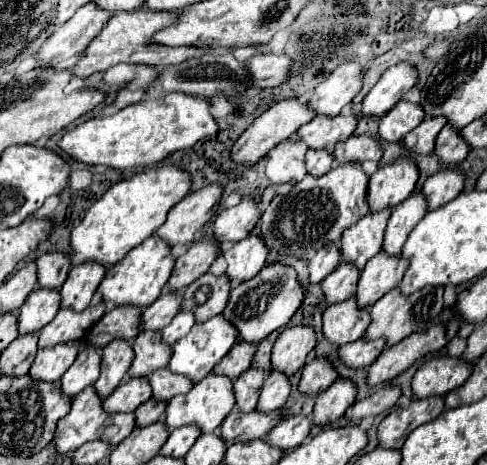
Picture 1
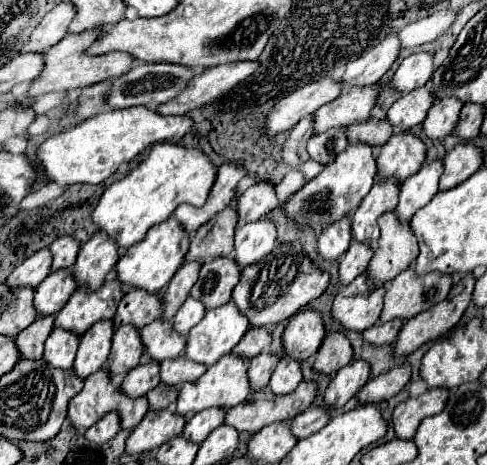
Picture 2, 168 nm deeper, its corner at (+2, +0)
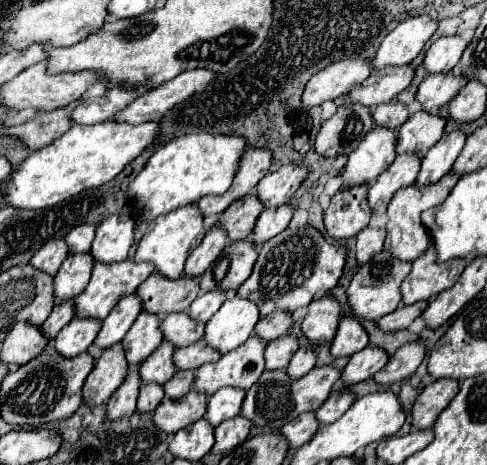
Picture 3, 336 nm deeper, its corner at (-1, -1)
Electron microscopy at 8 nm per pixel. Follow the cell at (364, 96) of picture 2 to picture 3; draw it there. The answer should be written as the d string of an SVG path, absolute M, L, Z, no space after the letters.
M410 64L388 66L388 68L382 68L380 72L372 72L362 84L350 90L350 102L360 102L370 108L382 102L390 102L410 86L414 72L416 70Z

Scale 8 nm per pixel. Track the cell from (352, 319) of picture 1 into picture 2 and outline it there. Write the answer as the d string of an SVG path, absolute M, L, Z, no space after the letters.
M359 275L355 281L339 289L331 307L331 317L339 321L343 329L361 333L377 323L383 309L383 295L383 287L371 291L365 285L365 275Z

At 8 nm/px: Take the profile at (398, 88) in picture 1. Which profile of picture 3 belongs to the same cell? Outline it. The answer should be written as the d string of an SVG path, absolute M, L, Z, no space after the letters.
M462 36L438 38L424 56L426 70L430 74L434 74L434 72L450 72L458 64L458 60L464 54L466 46L468 46L468 40L464 40Z

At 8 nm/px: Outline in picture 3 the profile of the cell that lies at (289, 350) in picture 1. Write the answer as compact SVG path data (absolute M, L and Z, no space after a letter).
M332 294L312 300L310 314L302 322L302 332L310 344L326 344L334 340L340 322L340 304Z

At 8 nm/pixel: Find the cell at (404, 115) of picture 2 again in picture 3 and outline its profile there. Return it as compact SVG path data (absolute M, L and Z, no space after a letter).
M452 72L430 74L420 84L416 98L418 98L422 110L436 114L440 110L440 106L448 104L448 100L452 100L452 96L456 96L456 92L460 92L460 88L464 88L464 84L468 84L468 80L460 80L460 76L452 76Z

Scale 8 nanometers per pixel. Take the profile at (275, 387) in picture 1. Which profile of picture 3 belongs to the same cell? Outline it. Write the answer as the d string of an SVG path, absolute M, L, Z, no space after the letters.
M304 344L292 358L292 362L288 364L288 376L290 378L300 378L306 372L310 372L316 366L316 352L312 344Z

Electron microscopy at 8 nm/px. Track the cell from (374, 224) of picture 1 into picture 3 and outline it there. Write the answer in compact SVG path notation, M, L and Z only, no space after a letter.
M398 154L396 160L370 186L368 202L372 210L386 212L386 206L392 200L394 192L402 186L410 186L416 182L420 164L422 164L422 158L418 158L416 154Z

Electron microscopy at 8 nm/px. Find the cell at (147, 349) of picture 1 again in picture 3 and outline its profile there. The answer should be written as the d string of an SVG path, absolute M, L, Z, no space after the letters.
M176 312L176 314L168 314L162 320L160 328L168 342L172 342L176 348L182 348L198 342L204 336L204 326L206 326L204 322L200 326L200 322L192 320L186 312Z

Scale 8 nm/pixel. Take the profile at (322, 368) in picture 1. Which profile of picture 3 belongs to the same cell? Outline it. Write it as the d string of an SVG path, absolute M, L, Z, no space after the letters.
M342 318L340 328L336 332L336 338L332 340L332 356L352 356L354 352L360 352L368 346L368 332L356 318Z

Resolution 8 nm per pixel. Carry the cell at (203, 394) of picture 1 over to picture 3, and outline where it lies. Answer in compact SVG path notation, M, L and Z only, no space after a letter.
M252 334L252 340L236 348L236 352L228 352L228 356L222 356L218 362L198 368L194 390L206 394L212 394L224 386L248 390L264 372L264 348L266 340Z

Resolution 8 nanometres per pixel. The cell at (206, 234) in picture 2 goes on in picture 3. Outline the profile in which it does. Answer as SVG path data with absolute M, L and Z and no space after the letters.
M248 194L236 200L234 204L230 204L218 222L224 226L228 238L234 242L240 238L248 238L252 234L252 228L262 210L264 210L264 204L260 204L258 196Z

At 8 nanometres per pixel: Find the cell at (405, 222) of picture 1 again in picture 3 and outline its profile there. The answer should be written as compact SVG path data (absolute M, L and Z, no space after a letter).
M456 128L450 134L444 134L442 140L438 144L434 144L428 154L422 160L422 168L418 174L416 184L418 186L426 186L426 184L434 184L438 182L446 172L452 170L452 164L456 162L458 154L462 152L462 146L466 142L466 134Z

